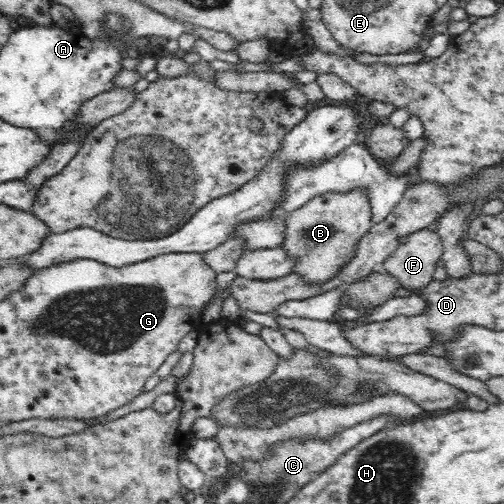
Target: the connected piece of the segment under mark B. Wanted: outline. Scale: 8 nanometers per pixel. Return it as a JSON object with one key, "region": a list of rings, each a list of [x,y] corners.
{"region":[[[367,190],[324,192],[308,200],[304,207],[291,211],[284,220],[284,242],[280,247],[294,261],[290,273],[300,276],[308,285],[319,287],[341,273],[355,255],[360,239],[373,227],[372,205]]]}

